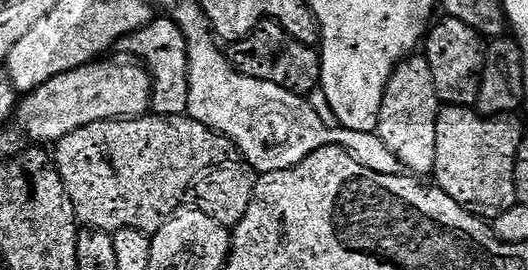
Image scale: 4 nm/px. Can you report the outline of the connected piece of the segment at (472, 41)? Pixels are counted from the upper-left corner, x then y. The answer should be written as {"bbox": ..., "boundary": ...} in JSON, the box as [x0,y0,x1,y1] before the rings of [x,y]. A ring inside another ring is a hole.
{"bbox":[424,17,487,108],"boundary":[[[449,17],[440,19],[429,28],[424,40],[424,54],[428,65],[432,65],[436,93],[443,104],[473,108],[478,101],[480,81],[486,68],[487,40],[476,29],[472,29],[472,25],[464,25],[464,21]]]}

